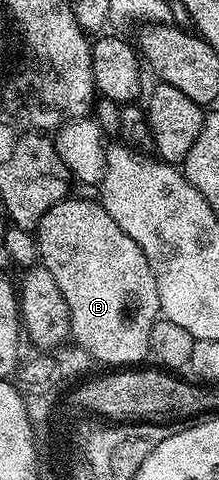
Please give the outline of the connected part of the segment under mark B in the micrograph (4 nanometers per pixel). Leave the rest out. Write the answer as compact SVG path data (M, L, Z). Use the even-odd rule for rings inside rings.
M62 199L39 221L36 228L37 258L41 266L56 277L56 285L60 285L60 293L64 293L64 301L68 301L70 314L70 333L73 342L83 347L90 354L91 360L110 365L138 365L142 358L150 355L150 334L152 325L160 317L160 293L156 289L156 277L152 273L152 265L148 265L148 257L108 217L101 202L90 199Z

